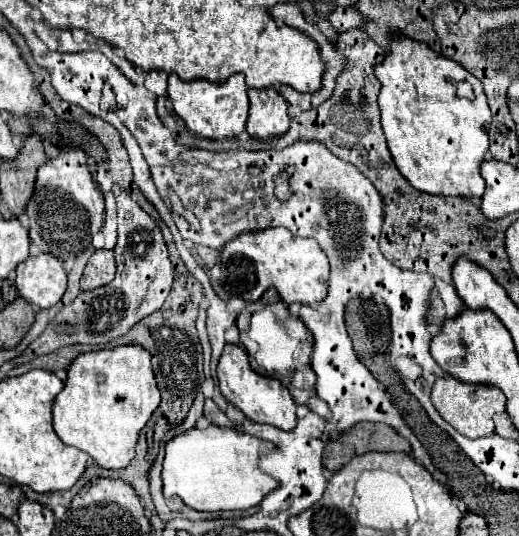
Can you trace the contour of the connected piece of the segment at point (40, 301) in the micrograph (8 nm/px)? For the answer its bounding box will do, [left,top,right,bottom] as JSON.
[16,255,66,309]

